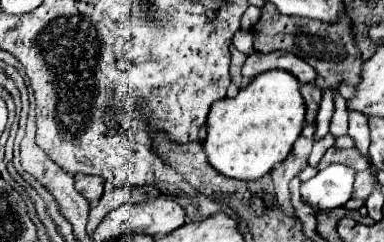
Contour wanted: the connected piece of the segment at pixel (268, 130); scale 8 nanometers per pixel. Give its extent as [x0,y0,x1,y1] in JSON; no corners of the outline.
[205,69,305,181]

